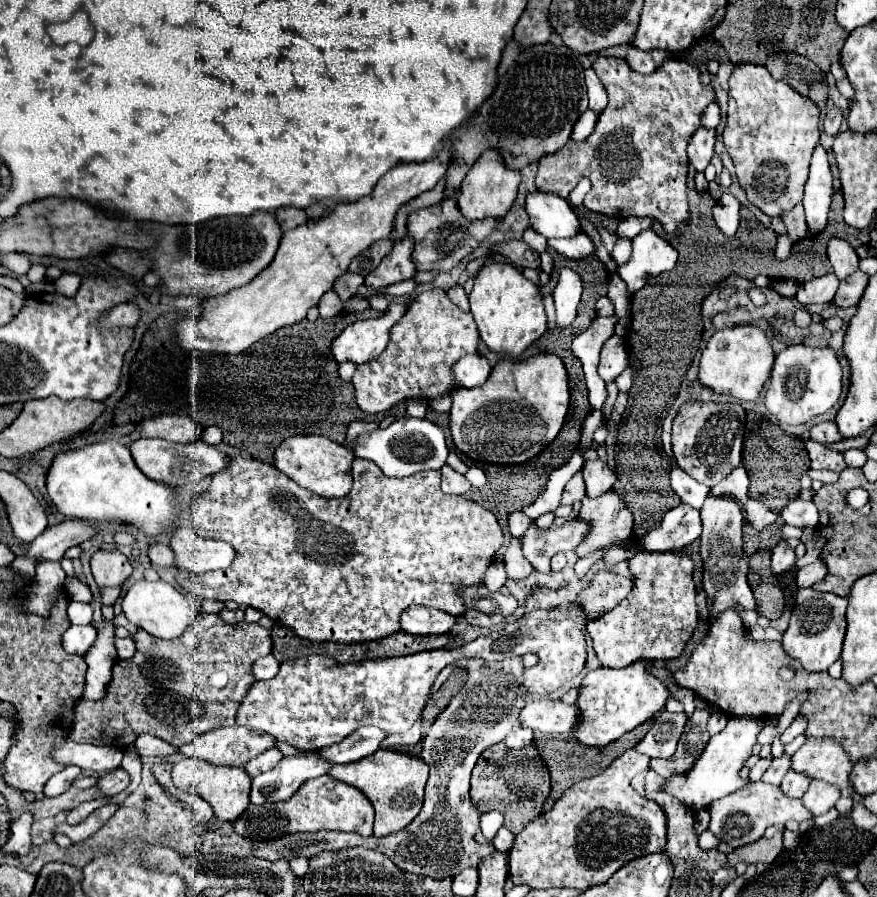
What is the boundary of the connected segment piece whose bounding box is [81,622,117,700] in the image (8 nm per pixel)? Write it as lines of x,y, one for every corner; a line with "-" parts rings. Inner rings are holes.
103,622
97,632
97,640
95,640
91,652
87,652
87,656
85,656
85,660
89,664
85,688
83,688
83,696
81,696
85,700
99,700
101,696
105,696
107,682
111,680
111,668
117,660
113,638
115,638
113,624

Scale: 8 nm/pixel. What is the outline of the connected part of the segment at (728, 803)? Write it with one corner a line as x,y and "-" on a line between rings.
751,782
747,788
741,788
739,792
727,794
715,802
709,804
709,832
717,836
721,842
739,848
743,844
751,844
759,838
763,838
765,830
773,824
785,824
789,820
803,822
811,818
807,808
801,804
801,800
787,798
779,786
763,784
763,782

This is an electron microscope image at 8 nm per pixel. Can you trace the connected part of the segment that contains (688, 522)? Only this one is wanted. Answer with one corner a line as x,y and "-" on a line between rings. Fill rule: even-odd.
679,504
671,508
657,530
651,530
645,536
645,546
649,552
663,552
663,550
681,550
695,542
701,536
701,518
699,510

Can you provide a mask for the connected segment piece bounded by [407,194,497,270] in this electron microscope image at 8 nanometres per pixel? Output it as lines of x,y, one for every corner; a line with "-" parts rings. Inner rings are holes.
455,194
439,204
411,212
407,218
407,234
411,236
411,240
415,244
413,262
417,266
423,266
423,270
429,270
429,266
425,266
427,262
437,262
437,266
433,264
431,268
451,270
455,264
459,264
467,254
471,254
471,250
477,248
495,230
495,224
497,224
497,220
477,220
477,222
465,220
461,216
461,212
457,210
-
435,252
439,252
439,260
435,260
437,258

